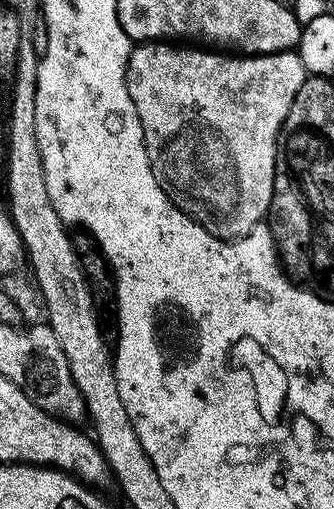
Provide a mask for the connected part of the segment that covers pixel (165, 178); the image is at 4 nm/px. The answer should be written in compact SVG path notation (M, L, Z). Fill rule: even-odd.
M141 42L129 55L129 65L125 71L125 85L135 104L137 116L143 126L145 149L151 162L156 181L169 196L169 200L181 208L188 216L201 224L212 236L221 240L238 240L254 231L266 219L269 203L273 201L273 176L277 172L277 142L281 134L281 124L291 110L291 102L299 94L307 73L296 51L272 52L269 56L252 54L222 54L217 50L202 50L197 46L172 48L169 42Z

